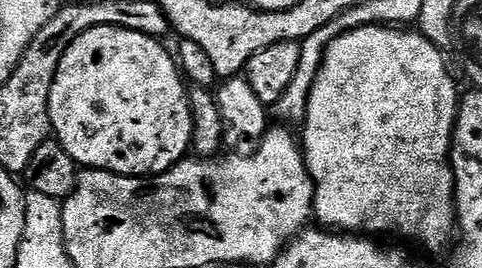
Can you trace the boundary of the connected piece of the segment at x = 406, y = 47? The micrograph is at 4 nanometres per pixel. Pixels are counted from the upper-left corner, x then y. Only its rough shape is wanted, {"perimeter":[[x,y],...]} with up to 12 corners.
{"perimeter":[[421,31],[330,43],[312,216],[438,252],[460,91]]}

